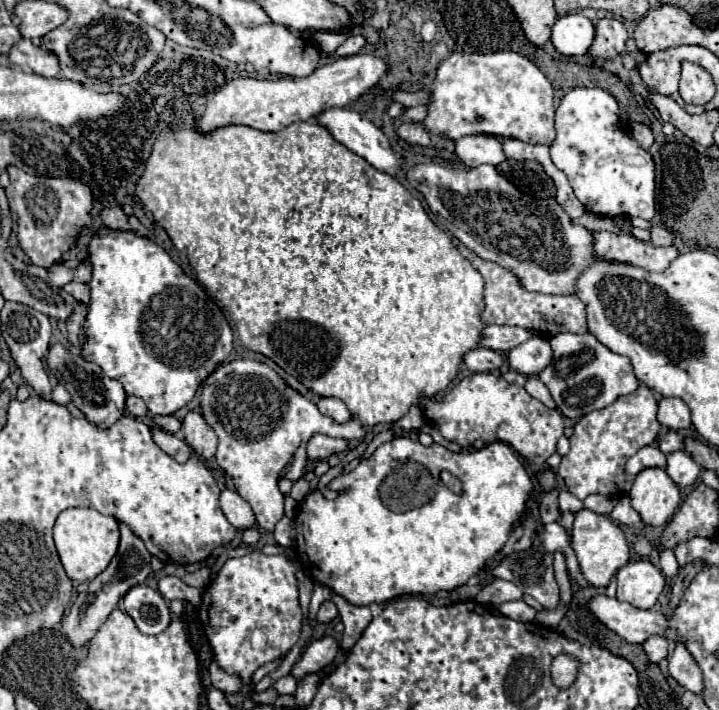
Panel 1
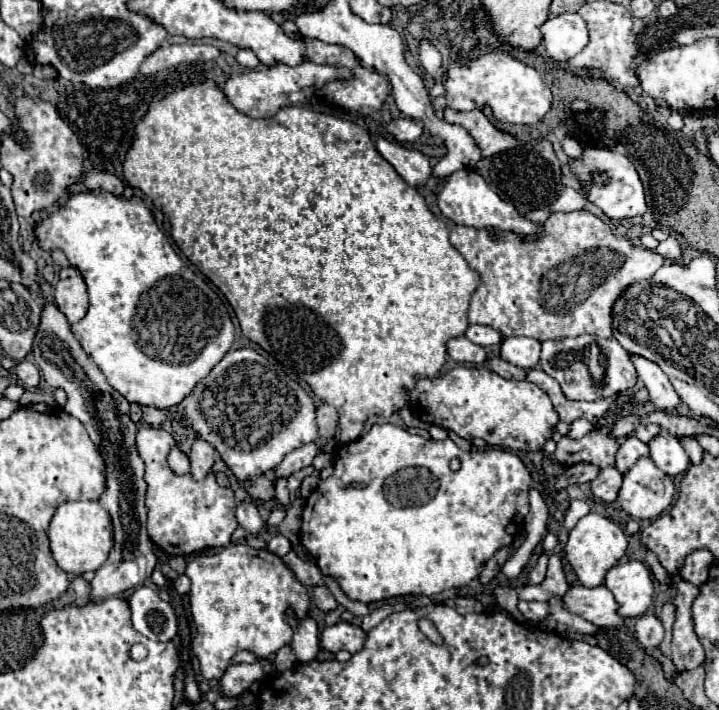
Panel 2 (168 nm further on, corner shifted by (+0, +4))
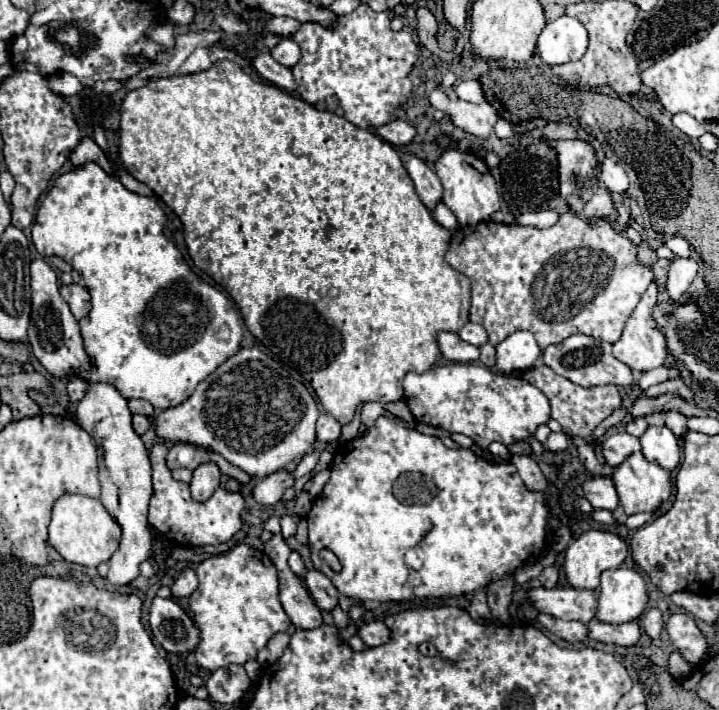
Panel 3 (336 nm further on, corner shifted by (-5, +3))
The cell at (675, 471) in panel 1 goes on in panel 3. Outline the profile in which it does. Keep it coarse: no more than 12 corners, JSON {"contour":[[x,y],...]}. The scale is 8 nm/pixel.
{"contour":[[666,425],[640,435],[642,455],[672,471],[680,445]]}

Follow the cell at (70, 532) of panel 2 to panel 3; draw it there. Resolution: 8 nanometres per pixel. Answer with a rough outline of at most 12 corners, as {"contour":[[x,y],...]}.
{"contour":[[64,493],[48,541],[68,563],[98,567],[120,525],[98,499]]}

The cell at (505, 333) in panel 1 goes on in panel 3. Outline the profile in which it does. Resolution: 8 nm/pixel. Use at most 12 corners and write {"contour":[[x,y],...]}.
{"contour":[[466,323],[458,331],[462,341],[484,345],[488,341],[484,327]]}

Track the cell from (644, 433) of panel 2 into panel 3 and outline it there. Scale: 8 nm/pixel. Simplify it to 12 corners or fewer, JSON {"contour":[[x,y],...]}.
{"contour":[[630,417],[626,431],[640,437],[646,431],[648,421],[644,417]]}

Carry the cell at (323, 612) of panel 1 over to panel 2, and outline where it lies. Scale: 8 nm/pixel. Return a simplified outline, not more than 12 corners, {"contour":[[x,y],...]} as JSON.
{"contour":[[315,586],[313,602],[321,612],[339,606],[327,586]]}

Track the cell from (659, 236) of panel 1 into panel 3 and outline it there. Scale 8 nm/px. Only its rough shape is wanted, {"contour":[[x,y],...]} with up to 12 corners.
{"contour":[[694,259],[670,263],[666,293],[674,303],[698,273]]}

